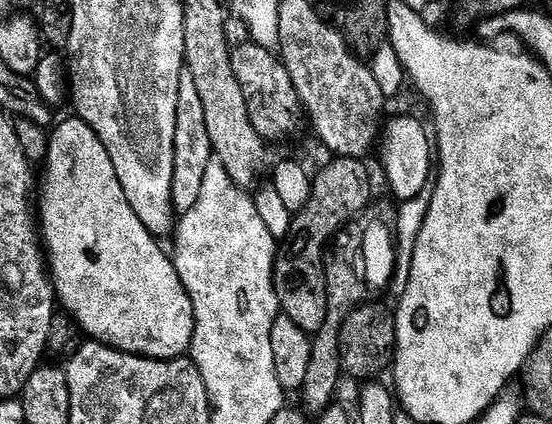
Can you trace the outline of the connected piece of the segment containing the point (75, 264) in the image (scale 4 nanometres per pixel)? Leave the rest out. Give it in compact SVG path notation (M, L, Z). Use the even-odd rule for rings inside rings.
M43 174L41 184L41 212L39 208L39 231L43 237L43 247L47 253L47 267L51 273L53 287L57 290L60 307L76 320L86 337L100 340L120 352L129 352L132 356L146 356L148 360L176 360L190 351L193 342L193 302L189 291L173 264L170 253L160 248L158 237L152 236L139 222L139 214L131 210L131 202L127 202L127 194L123 194L123 186L119 186L119 174Z

